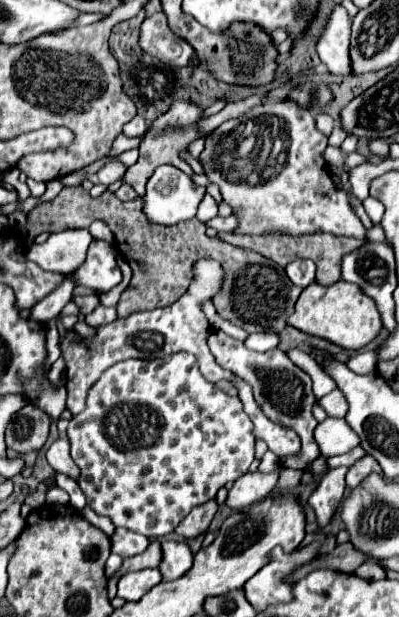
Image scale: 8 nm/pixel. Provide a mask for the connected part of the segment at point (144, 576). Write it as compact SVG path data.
M142 569L142 571L126 573L118 581L118 597L124 601L138 601L160 581L162 581L162 575L158 569Z

